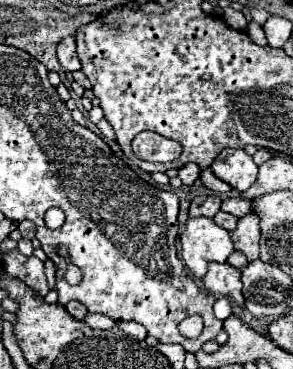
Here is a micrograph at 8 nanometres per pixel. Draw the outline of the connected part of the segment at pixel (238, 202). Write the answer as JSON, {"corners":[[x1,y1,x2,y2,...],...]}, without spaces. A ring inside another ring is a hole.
{"corners":[[226,198,222,202,222,210,228,214,234,214,236,218,242,218,248,212,252,212,252,202,248,202,244,198]]}

